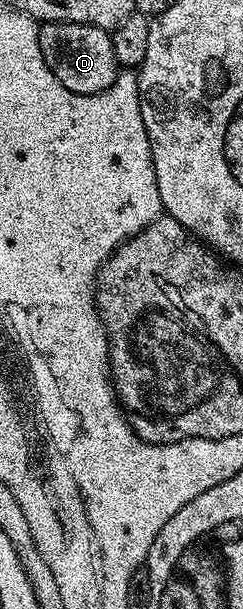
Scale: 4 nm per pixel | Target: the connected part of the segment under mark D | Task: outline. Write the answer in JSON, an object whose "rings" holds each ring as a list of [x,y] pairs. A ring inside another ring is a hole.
{"rings":[[[46,21],[39,26],[40,50],[48,68],[73,93],[92,96],[113,84],[119,65],[113,50],[112,35],[104,28],[83,23]]]}

